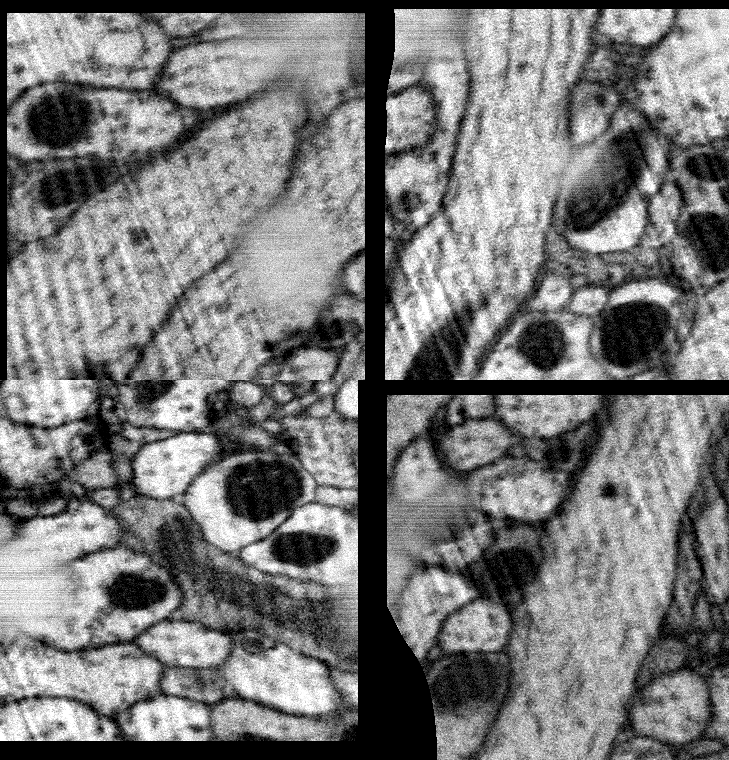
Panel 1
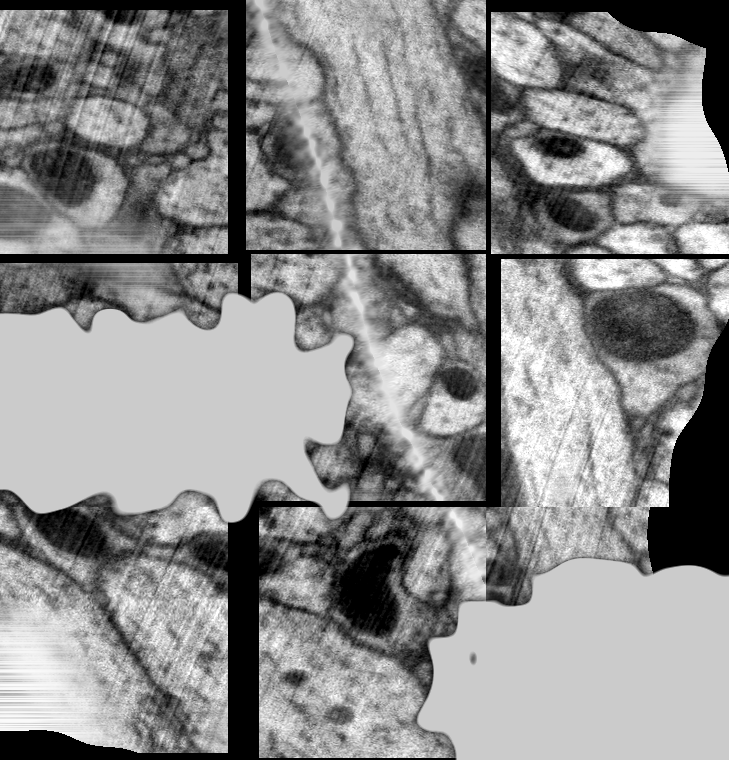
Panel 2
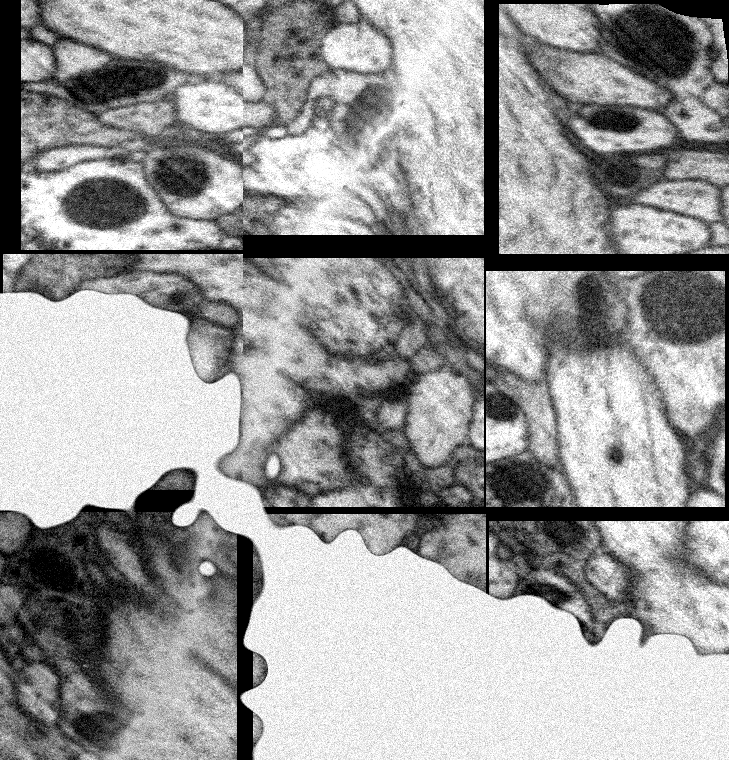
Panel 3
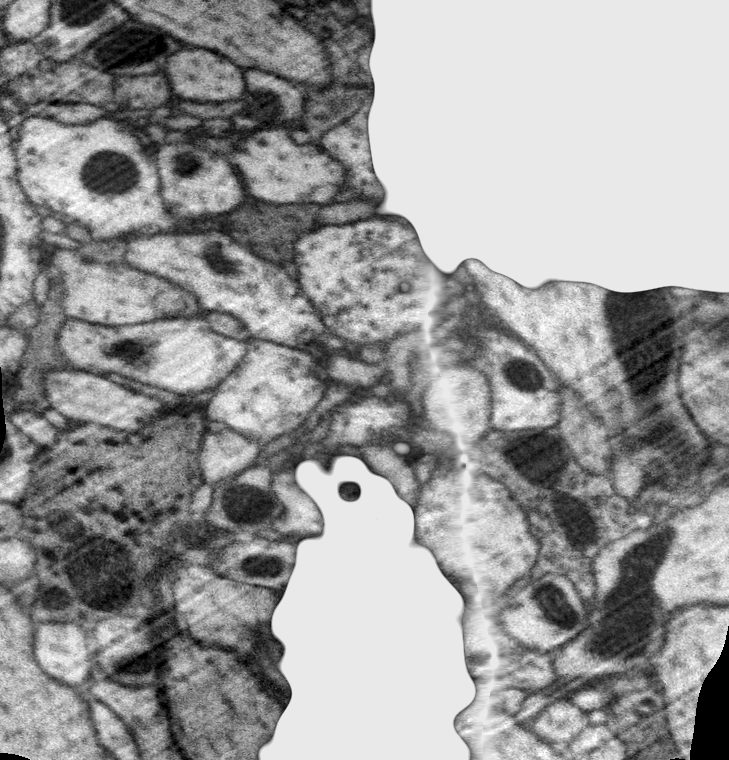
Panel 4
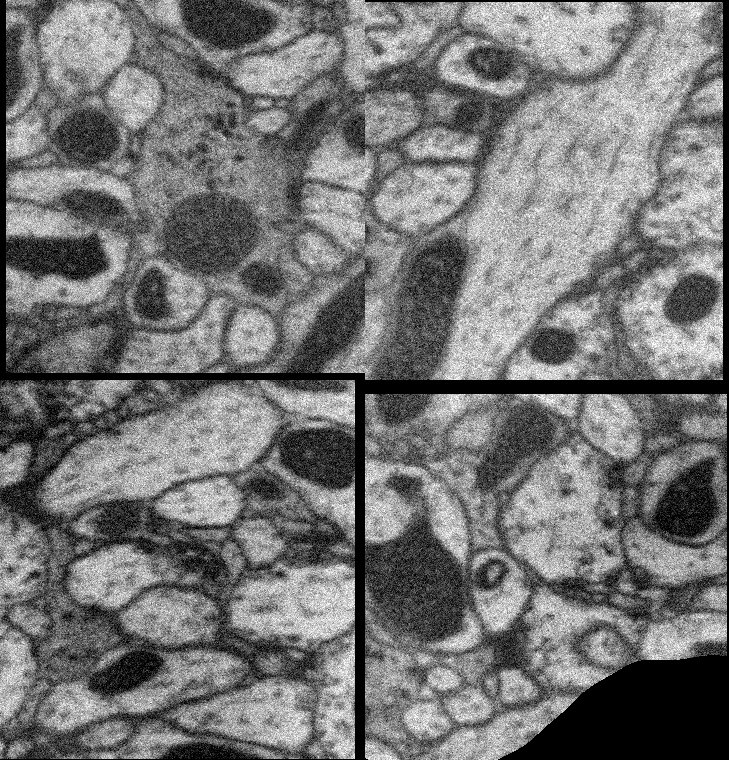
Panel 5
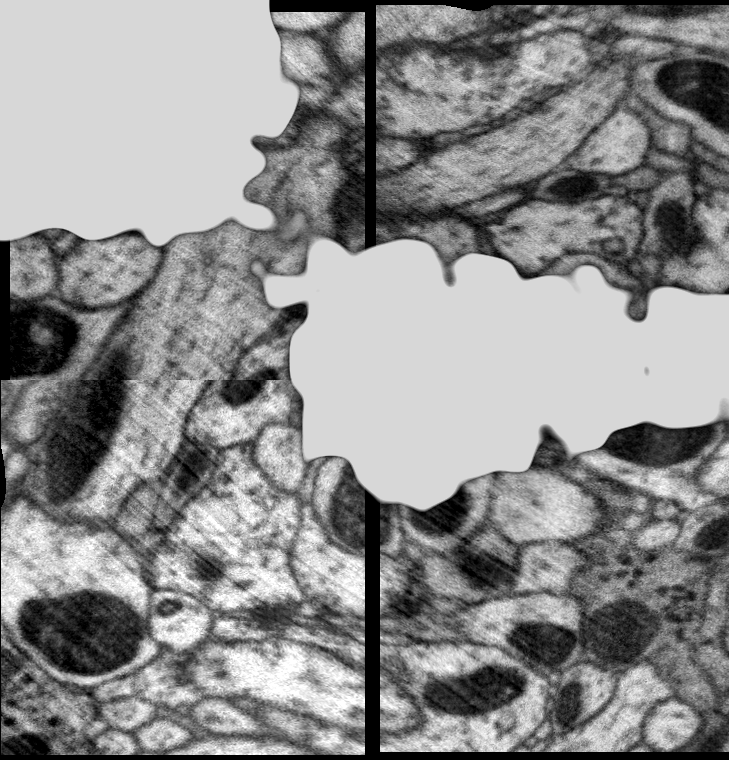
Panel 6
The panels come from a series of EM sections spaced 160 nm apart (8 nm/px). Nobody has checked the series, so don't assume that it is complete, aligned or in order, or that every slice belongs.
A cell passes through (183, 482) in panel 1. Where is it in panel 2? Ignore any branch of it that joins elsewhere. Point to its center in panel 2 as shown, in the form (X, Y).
(100, 120)

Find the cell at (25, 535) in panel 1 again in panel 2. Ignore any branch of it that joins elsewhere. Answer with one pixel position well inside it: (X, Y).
(219, 191)

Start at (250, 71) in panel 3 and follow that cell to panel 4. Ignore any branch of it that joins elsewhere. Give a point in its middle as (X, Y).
(272, 101)

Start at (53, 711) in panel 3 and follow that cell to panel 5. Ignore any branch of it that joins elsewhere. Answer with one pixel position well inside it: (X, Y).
(253, 336)

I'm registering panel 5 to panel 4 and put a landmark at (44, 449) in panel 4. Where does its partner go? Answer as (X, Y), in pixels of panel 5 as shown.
(284, 130)

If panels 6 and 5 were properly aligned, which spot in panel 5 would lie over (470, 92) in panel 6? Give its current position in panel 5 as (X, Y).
(84, 384)

